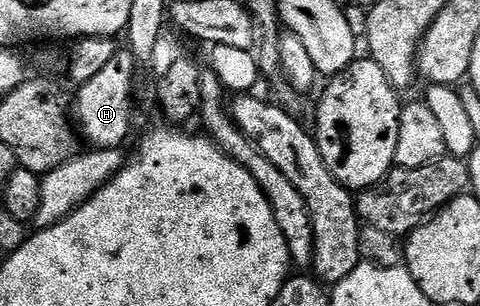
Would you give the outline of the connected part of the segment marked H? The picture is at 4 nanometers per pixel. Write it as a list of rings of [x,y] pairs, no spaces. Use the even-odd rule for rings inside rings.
[[[119,51],[94,79],[79,86],[76,93],[74,121],[81,138],[89,141],[92,149],[118,149],[125,143],[132,129],[132,88],[136,85],[138,58],[131,51]]]

